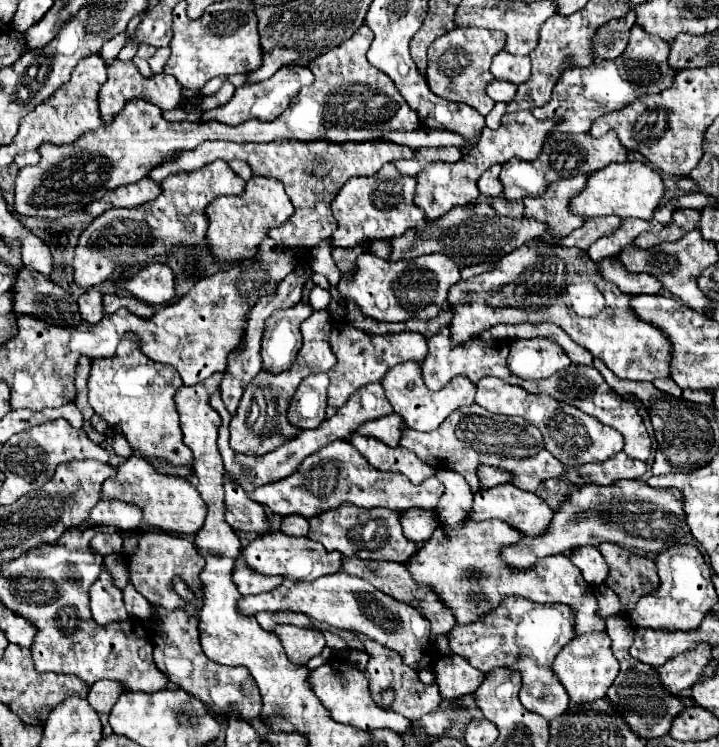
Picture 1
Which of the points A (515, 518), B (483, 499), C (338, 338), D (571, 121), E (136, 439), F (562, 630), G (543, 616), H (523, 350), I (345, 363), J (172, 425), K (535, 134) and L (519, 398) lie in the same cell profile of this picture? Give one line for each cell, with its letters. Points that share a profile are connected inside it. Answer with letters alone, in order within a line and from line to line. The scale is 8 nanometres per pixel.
A B
C I
D
E J
F G
H
K
L

